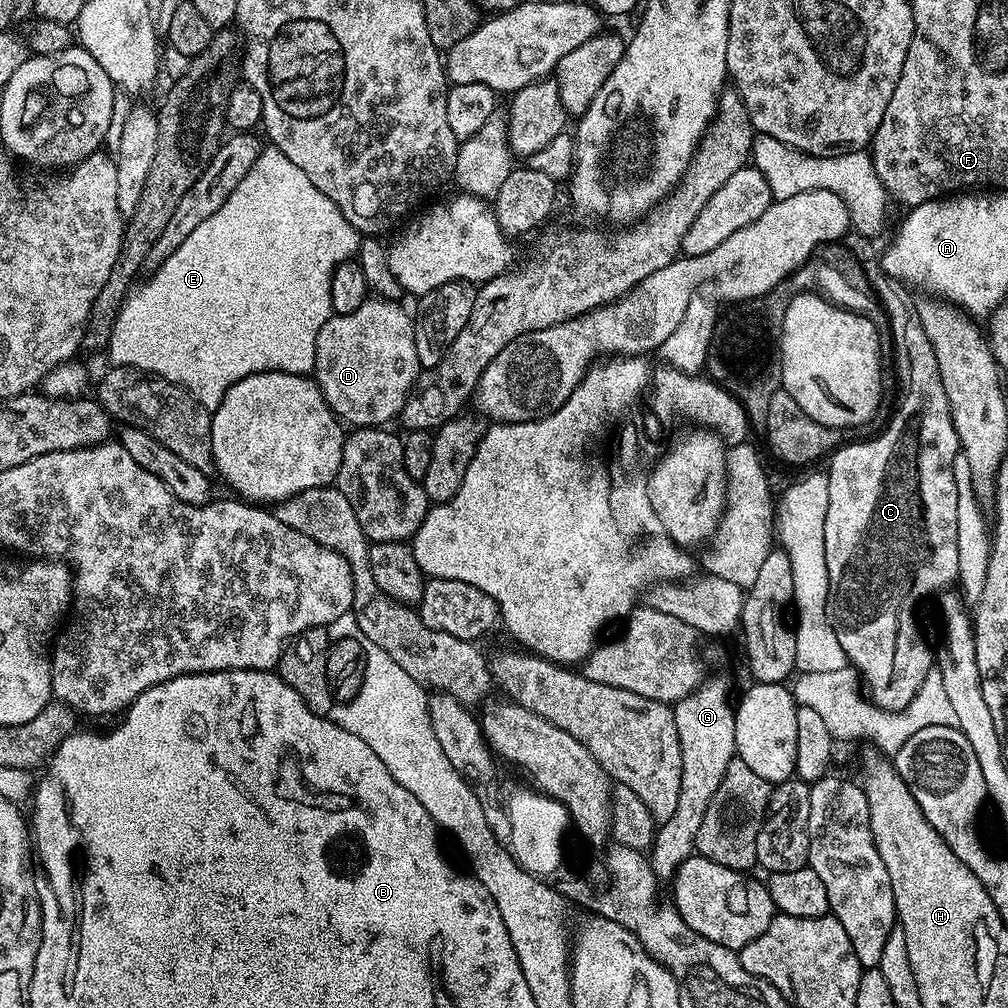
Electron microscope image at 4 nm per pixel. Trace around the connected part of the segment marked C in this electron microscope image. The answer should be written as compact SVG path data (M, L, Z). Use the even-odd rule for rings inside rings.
M892 292L883 297L882 312L888 315L888 324L892 327L892 348L896 351L896 376L904 387L904 405L896 412L896 417L888 424L888 429L877 440L864 440L861 444L845 443L836 449L827 461L826 475L830 486L830 506L826 506L826 568L828 570L828 623L832 625L838 642L846 654L848 664L862 677L863 687L868 687L867 695L879 708L902 709L910 703L922 686L924 676L934 668L934 648L927 644L920 634L920 620L916 617L916 607L927 596L935 597L957 583L958 539L957 513L958 489L954 480L954 460L961 455L960 439L950 414L950 402L946 398L946 386L942 386L942 374L938 374L938 358L934 358L934 346L930 346L930 338L926 338L926 330L922 330L922 322L918 318L916 300L904 292Z

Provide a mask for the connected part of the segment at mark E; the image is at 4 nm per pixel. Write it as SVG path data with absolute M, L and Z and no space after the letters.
M268 146L261 151L260 157L254 162L250 174L238 182L234 194L226 198L222 210L218 214L210 214L166 262L162 262L159 268L151 273L152 276L144 285L133 287L128 293L124 304L120 307L120 313L116 315L116 321L110 334L110 342L106 349L106 355L112 359L111 363L118 368L138 368L141 372L160 377L161 380L169 380L171 384L178 384L185 388L191 396L206 409L214 410L222 402L227 391L242 378L253 376L259 372L285 372L286 374L298 374L307 376L316 371L316 339L318 330L326 326L326 322L334 315L332 311L332 299L330 298L330 282L334 278L334 270L340 265L353 259L360 250L362 233L306 178L305 172L299 166L294 166L286 154L282 154L274 147Z

